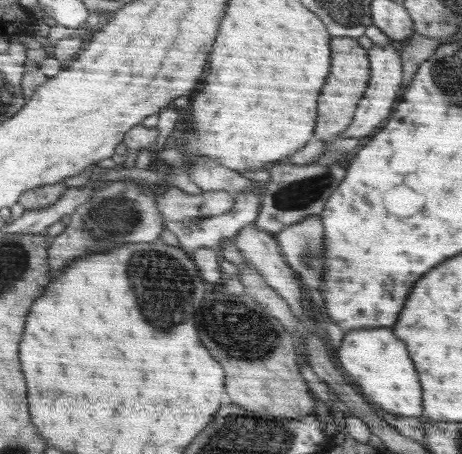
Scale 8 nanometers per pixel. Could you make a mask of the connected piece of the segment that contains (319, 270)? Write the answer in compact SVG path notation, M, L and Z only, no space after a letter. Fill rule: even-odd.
M308 216L296 224L286 226L282 232L274 234L285 262L295 271L305 291L309 288L319 290L323 276L324 262L324 224L321 217Z

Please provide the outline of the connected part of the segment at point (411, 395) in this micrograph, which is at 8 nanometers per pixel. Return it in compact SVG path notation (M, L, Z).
M390 328L348 332L343 336L337 354L341 366L354 378L368 401L384 408L384 412L390 415L424 416L424 388L420 374L408 358L404 342L400 342Z

